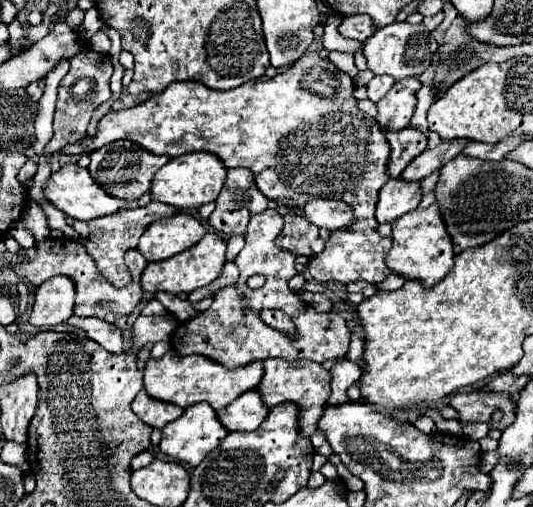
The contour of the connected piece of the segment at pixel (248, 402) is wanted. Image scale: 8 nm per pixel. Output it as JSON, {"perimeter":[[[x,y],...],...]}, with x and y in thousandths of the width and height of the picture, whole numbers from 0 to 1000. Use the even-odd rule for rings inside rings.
{"perimeter":[[[462,771],[432,799],[424,799],[424,807],[405,811],[409,830],[417,830],[424,850],[477,850],[488,842],[499,819],[503,803],[495,803],[480,771]]]}

